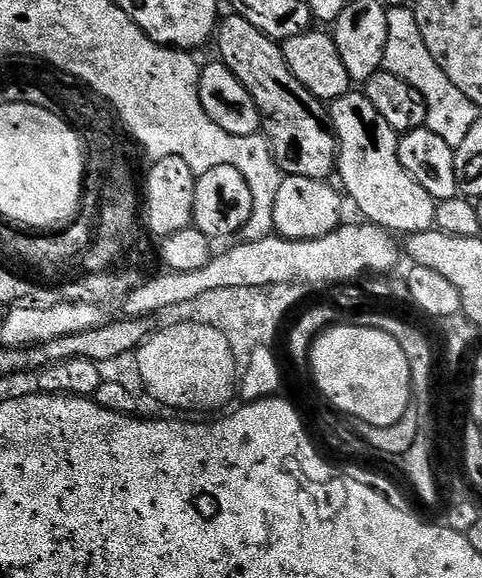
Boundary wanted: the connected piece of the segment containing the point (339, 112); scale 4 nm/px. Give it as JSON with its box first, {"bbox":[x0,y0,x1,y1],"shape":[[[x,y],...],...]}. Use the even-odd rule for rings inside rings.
{"bbox":[328,90,436,234],"shape":[[[348,90],[342,96],[338,96],[335,100],[329,101],[328,104],[328,120],[332,125],[333,131],[336,133],[336,172],[340,177],[342,175],[342,184],[341,187],[344,189],[346,187],[346,192],[348,195],[354,199],[354,204],[359,208],[360,211],[363,212],[365,219],[372,224],[379,224],[381,228],[386,229],[387,232],[391,234],[399,234],[398,232],[402,232],[401,234],[409,234],[412,232],[429,232],[434,228],[434,219],[436,218],[436,201],[433,196],[428,194],[427,190],[424,190],[422,186],[409,176],[408,172],[405,170],[404,166],[401,165],[398,160],[398,149],[392,143],[390,144],[390,138],[392,138],[391,133],[389,131],[383,130],[384,132],[370,132],[370,128],[381,128],[385,129],[387,127],[384,118],[377,113],[375,106],[373,106],[372,102],[369,101],[367,96],[363,94],[361,91],[354,92],[355,90]]]}

